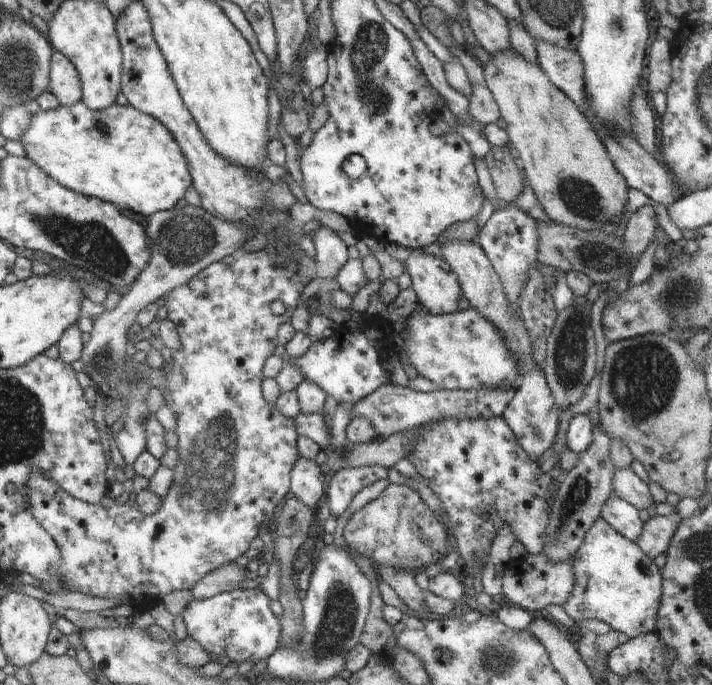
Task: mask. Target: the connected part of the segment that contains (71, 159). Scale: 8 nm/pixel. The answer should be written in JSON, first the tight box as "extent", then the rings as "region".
{"extent":[21,100,192,217],"region":[[[80,100],[69,107],[60,105],[51,111],[41,110],[32,116],[30,128],[21,140],[26,158],[57,183],[74,192],[151,217],[155,212],[176,207],[178,200],[192,184],[184,153],[168,128],[153,116],[130,105],[114,103],[104,110],[93,111]]]}

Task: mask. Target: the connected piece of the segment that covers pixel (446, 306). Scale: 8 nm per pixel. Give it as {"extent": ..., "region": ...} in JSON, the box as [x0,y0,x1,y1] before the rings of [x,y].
{"extent":[406,249,462,315],"region":[[[410,249],[406,262],[419,303],[433,315],[449,315],[461,311],[458,300],[462,289],[457,274],[440,258],[428,255],[421,249]]]}

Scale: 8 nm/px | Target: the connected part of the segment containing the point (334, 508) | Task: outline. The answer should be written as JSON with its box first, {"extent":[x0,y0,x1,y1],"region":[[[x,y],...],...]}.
{"extent":[325,465,388,519],"region":[[[382,465],[344,467],[337,471],[325,486],[325,495],[330,514],[337,519],[346,512],[357,492],[377,480],[388,478],[388,468]]]}

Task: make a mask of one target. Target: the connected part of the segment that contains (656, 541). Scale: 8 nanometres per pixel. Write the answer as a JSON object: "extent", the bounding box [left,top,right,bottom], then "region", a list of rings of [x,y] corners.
{"extent":[634,515,678,560],"region":[[[653,515],[643,522],[642,532],[634,541],[644,554],[652,560],[661,552],[666,552],[670,539],[677,529],[678,515]]]}

